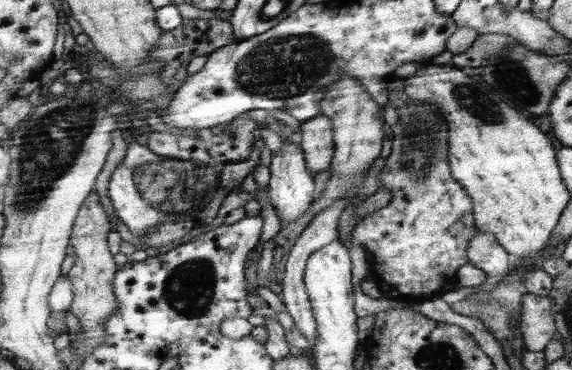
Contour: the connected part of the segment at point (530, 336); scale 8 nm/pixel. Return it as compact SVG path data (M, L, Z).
M524 295L521 307L521 334L523 347L530 351L543 351L556 331L551 312L552 300L548 296Z

